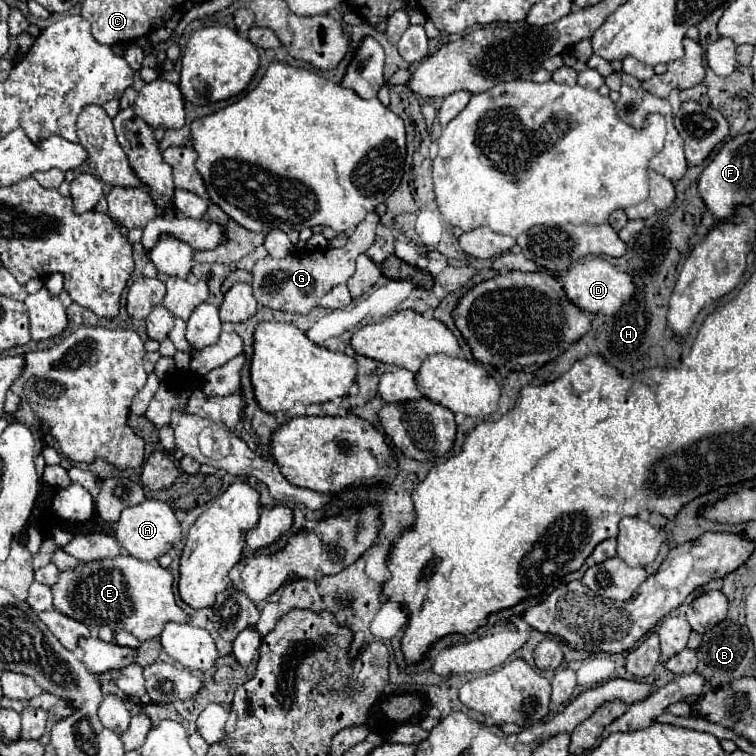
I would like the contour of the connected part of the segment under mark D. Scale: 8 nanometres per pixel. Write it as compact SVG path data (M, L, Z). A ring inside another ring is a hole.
M602 258L576 260L572 264L572 268L562 276L562 286L564 286L564 292L568 294L568 298L576 306L580 306L580 310L592 312L592 314L614 314L636 292L632 278Z

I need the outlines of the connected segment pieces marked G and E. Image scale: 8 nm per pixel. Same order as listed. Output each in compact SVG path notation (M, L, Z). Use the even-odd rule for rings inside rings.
M370 212L358 228L350 234L348 242L344 248L338 250L304 250L304 252L294 252L282 260L276 260L272 256L266 256L256 262L252 270L252 288L254 288L254 298L258 304L272 308L272 310L282 310L282 312L294 312L294 314L308 314L312 308L318 306L320 298L332 290L338 284L346 284L348 278L354 274L354 262L360 254L364 254L372 242L376 240L376 226L380 224L380 214Z
M120 554L116 558L80 562L76 568L60 572L56 586L52 586L52 594L54 594L54 608L60 610L62 614L68 614L68 618L76 618L78 622L84 622L88 628L108 624L114 634L126 630L132 636L136 636L140 642L158 638L166 622L182 622L182 624L188 622L188 616L174 602L172 574L166 568L162 568L158 562L142 562L142 560L136 560L134 556Z

